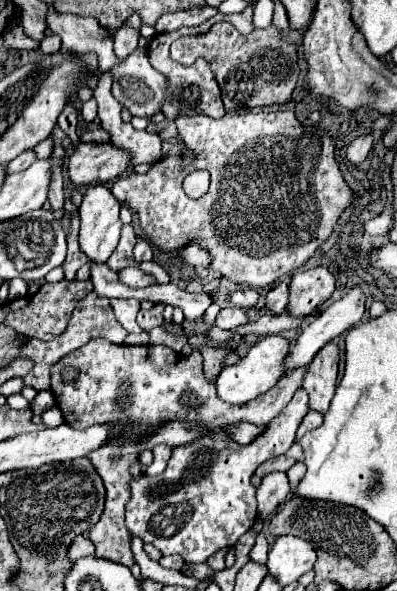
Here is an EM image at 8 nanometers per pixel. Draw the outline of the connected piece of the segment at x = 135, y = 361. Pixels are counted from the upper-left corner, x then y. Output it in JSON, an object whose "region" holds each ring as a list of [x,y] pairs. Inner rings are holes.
{"region":[[[96,338],[86,346],[74,350],[70,356],[64,356],[60,362],[52,366],[52,394],[56,398],[56,406],[60,406],[64,420],[72,428],[90,428],[94,424],[112,424],[114,436],[102,444],[102,448],[90,452],[88,460],[94,464],[96,472],[104,480],[106,486],[106,506],[94,528],[90,528],[90,542],[96,546],[96,556],[106,558],[124,566],[134,566],[134,554],[130,548],[132,532],[126,528],[124,512],[126,500],[130,500],[130,468],[138,464],[140,454],[138,446],[144,444],[154,432],[158,432],[160,424],[168,424],[170,420],[202,420],[202,424],[234,424],[238,420],[266,426],[274,416],[282,412],[282,408],[290,402],[296,388],[302,386],[306,368],[296,368],[286,372],[274,390],[264,392],[262,396],[242,404],[226,404],[216,396],[216,382],[208,380],[204,374],[204,358],[200,350],[194,350],[190,358],[180,356],[168,346],[116,346],[108,340]],[[68,366],[78,370],[76,380],[64,382],[60,372]]]}

